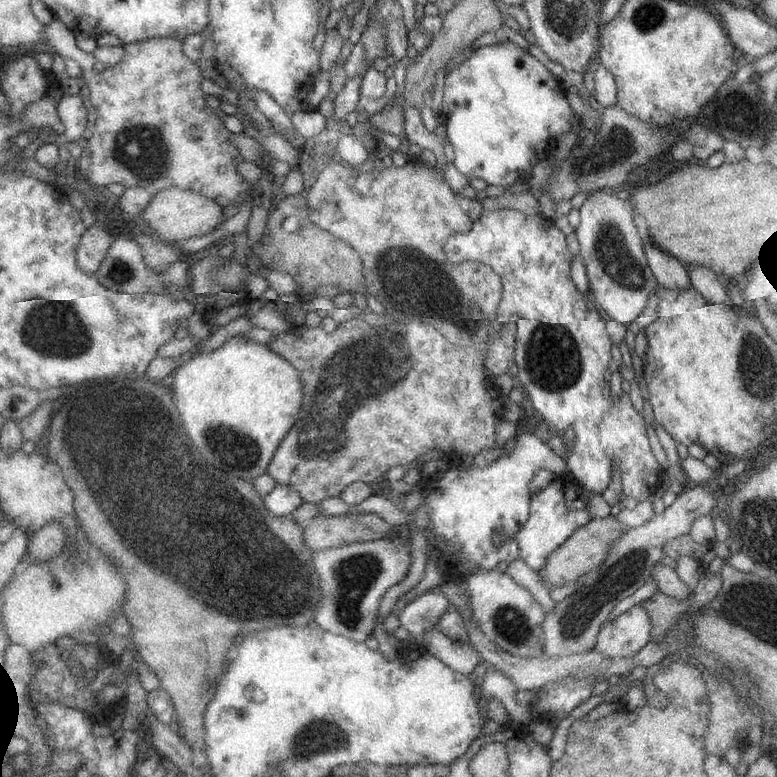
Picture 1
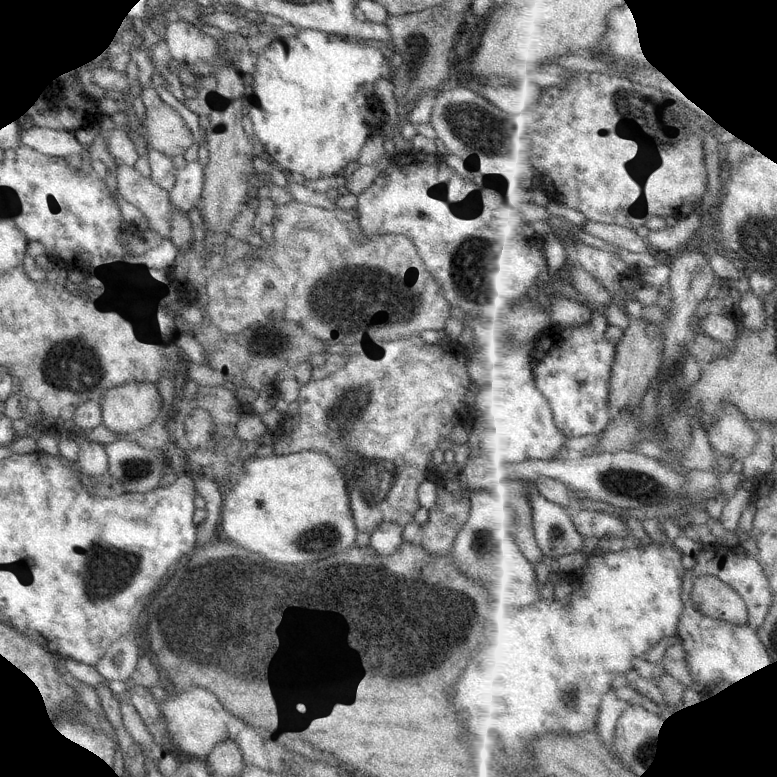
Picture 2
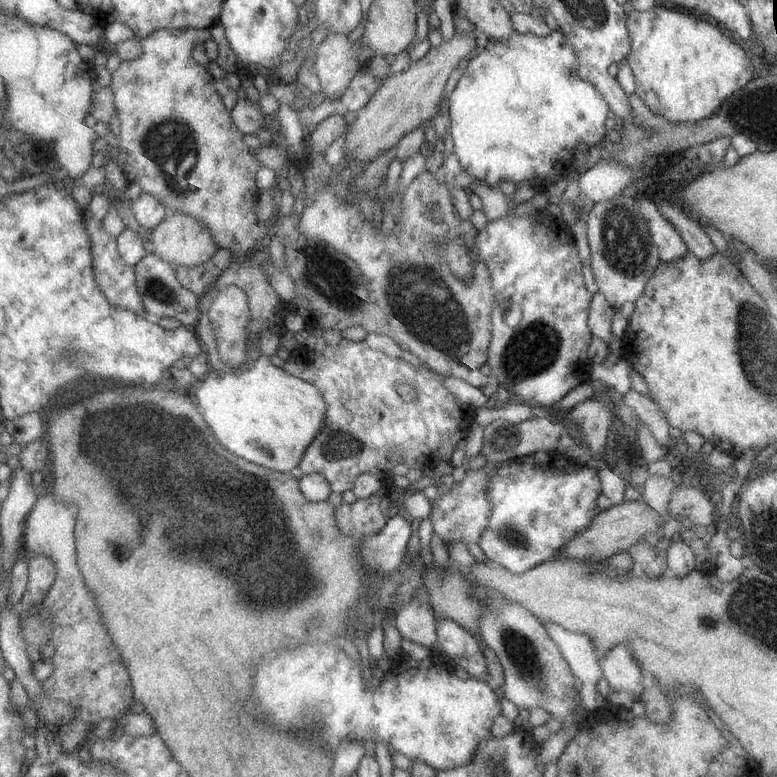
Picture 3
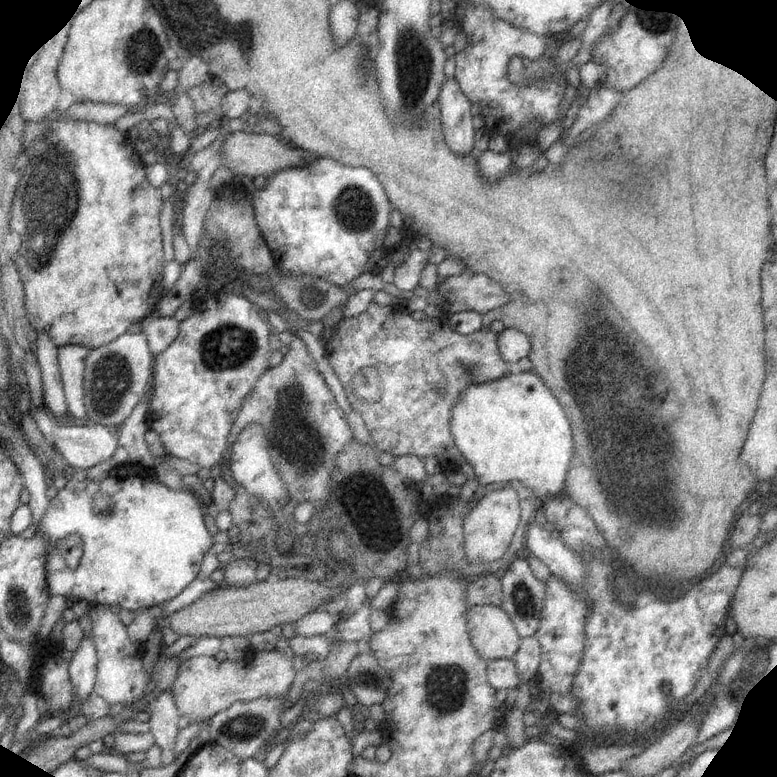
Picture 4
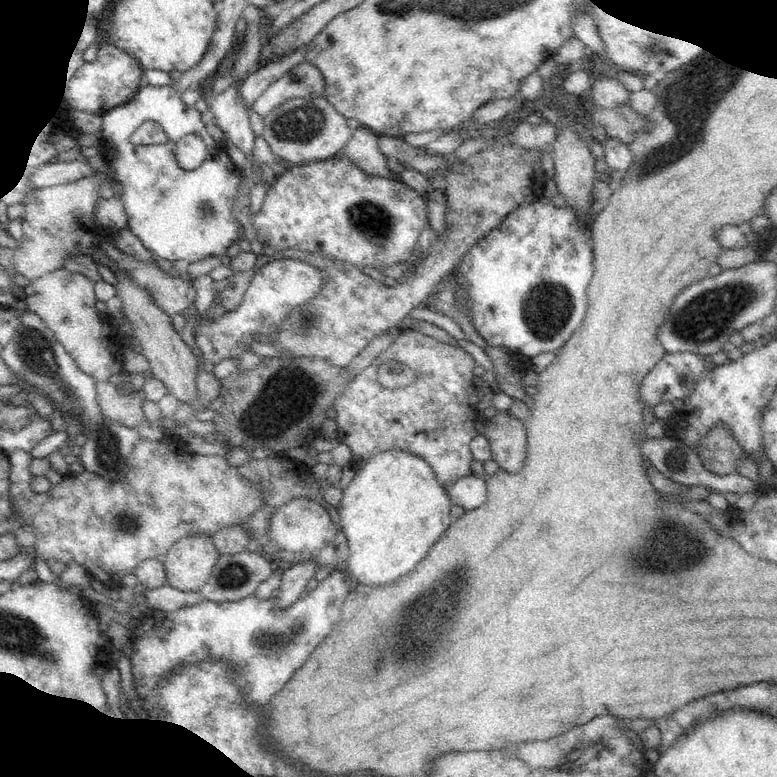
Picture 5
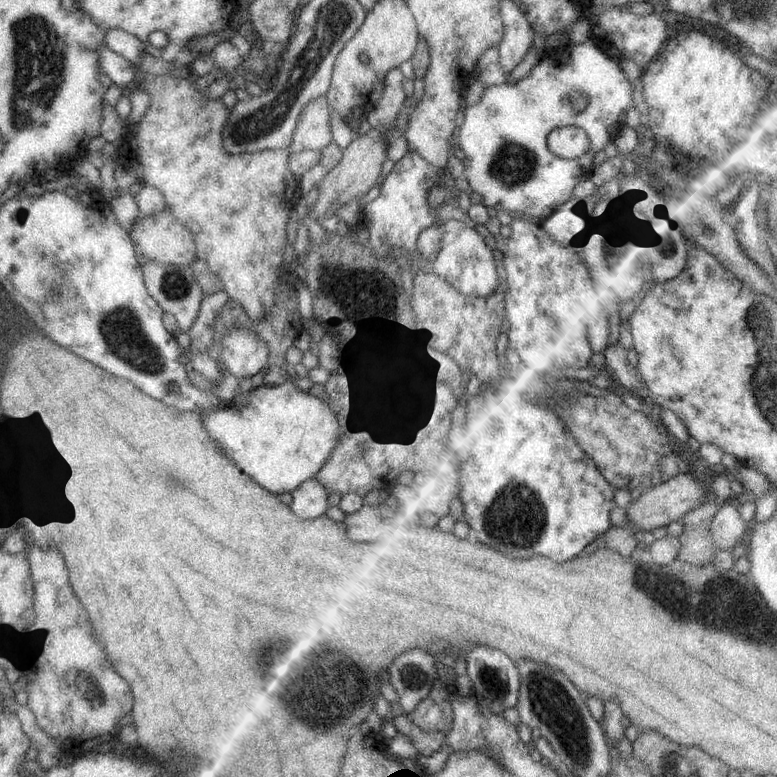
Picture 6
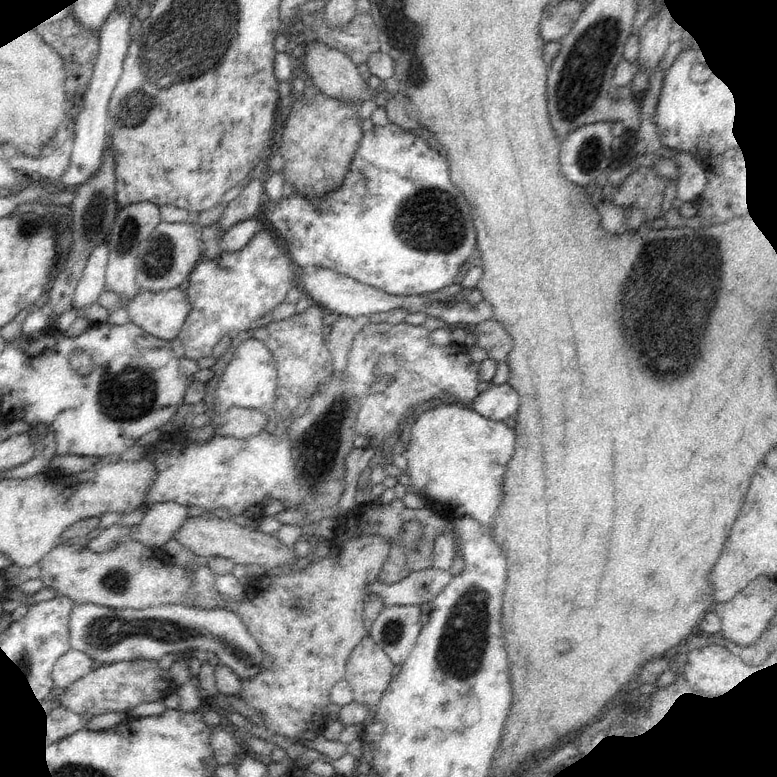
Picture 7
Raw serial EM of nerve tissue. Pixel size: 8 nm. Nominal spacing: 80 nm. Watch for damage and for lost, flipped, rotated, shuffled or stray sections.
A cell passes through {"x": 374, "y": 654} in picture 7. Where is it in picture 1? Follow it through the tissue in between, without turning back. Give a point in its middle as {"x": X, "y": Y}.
{"x": 179, "y": 215}

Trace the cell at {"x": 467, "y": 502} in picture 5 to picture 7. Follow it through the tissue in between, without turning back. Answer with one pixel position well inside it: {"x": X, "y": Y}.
{"x": 498, "y": 402}

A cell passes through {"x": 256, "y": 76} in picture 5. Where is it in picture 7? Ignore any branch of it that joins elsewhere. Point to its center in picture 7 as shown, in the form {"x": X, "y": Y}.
{"x": 90, "y": 285}

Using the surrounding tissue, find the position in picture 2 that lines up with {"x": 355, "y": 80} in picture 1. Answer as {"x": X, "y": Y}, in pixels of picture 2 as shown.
{"x": 169, "y": 191}

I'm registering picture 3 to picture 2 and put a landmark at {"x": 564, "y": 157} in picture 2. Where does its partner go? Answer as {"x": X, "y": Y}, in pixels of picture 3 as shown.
{"x": 662, "y": 324}

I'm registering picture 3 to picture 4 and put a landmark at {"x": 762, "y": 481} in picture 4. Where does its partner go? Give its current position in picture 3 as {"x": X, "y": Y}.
{"x": 41, "y": 512}

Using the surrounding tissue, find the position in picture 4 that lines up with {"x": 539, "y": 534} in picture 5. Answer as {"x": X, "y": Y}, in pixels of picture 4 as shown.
{"x": 564, "y": 284}

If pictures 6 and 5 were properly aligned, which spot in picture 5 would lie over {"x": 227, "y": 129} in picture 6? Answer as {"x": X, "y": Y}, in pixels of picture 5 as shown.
{"x": 106, "y": 480}

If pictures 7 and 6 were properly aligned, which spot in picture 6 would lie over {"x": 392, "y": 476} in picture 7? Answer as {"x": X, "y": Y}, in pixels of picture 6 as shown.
{"x": 309, "y": 371}

